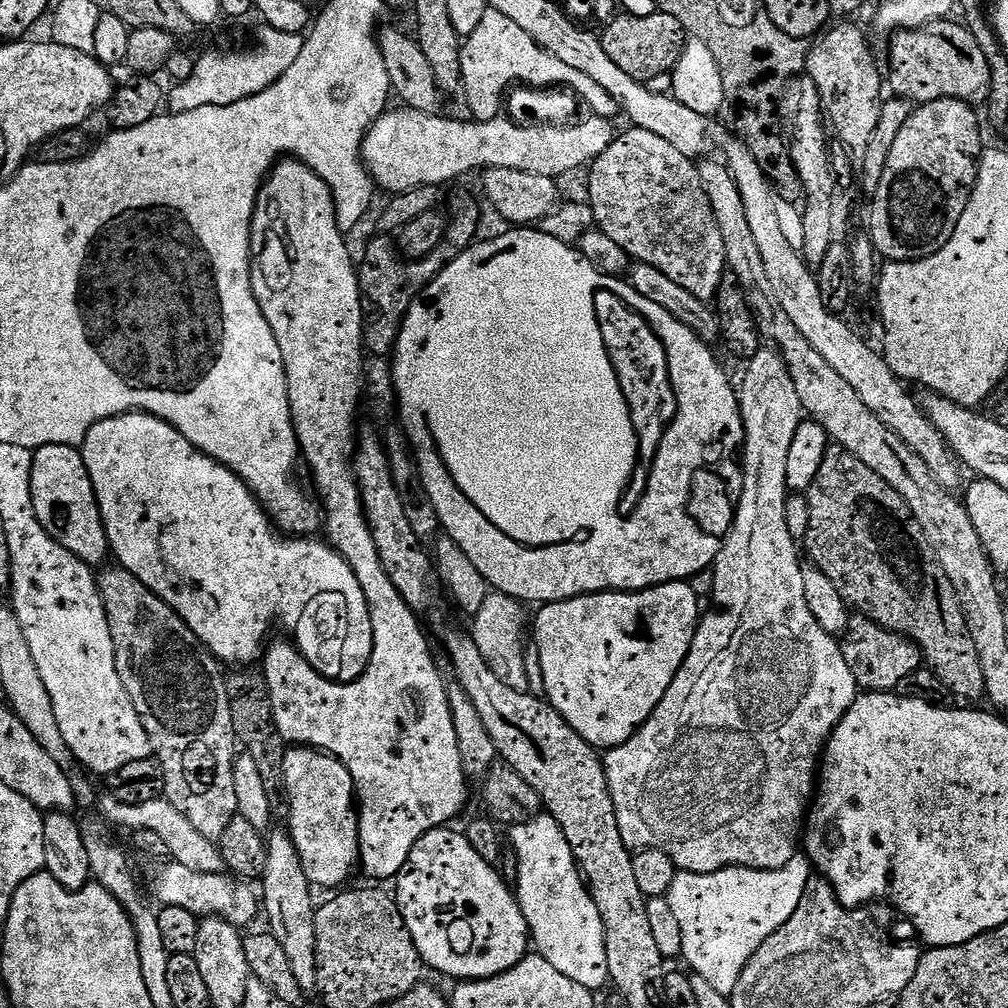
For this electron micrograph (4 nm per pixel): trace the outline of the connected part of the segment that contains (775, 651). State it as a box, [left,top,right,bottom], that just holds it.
[602,347,858,874]

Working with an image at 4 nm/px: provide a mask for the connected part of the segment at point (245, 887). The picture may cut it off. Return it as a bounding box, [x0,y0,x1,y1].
[151,862,258,926]

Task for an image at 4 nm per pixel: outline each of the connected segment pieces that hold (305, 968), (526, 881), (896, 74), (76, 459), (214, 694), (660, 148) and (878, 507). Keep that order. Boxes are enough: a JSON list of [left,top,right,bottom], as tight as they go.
[[258,827,318,993],[510,814,610,993],[886,18,990,106],[30,444,109,566],[98,566,238,841],[586,126,728,301],[802,446,986,701]]

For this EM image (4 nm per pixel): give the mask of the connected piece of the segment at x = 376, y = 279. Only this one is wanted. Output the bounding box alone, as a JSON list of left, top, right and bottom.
[359,196,480,357]

